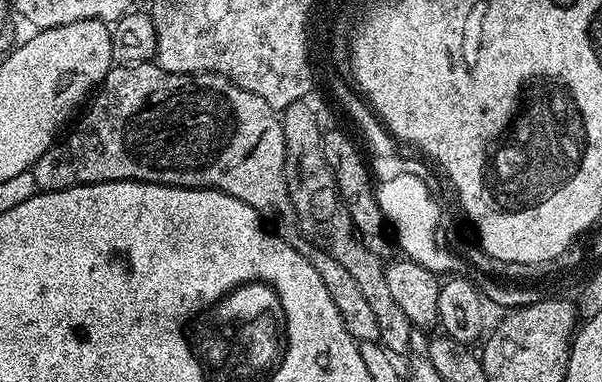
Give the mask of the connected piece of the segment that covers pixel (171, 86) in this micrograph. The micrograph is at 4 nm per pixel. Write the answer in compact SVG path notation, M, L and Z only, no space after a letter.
M146 62L110 68L92 100L81 125L66 138L61 156L52 147L33 163L31 171L40 191L58 192L76 184L102 184L108 180L140 180L174 188L208 188L239 198L315 266L349 335L358 342L379 341L375 313L355 278L331 254L312 244L299 226L285 181L281 118L259 94L243 90L218 72L184 76Z

